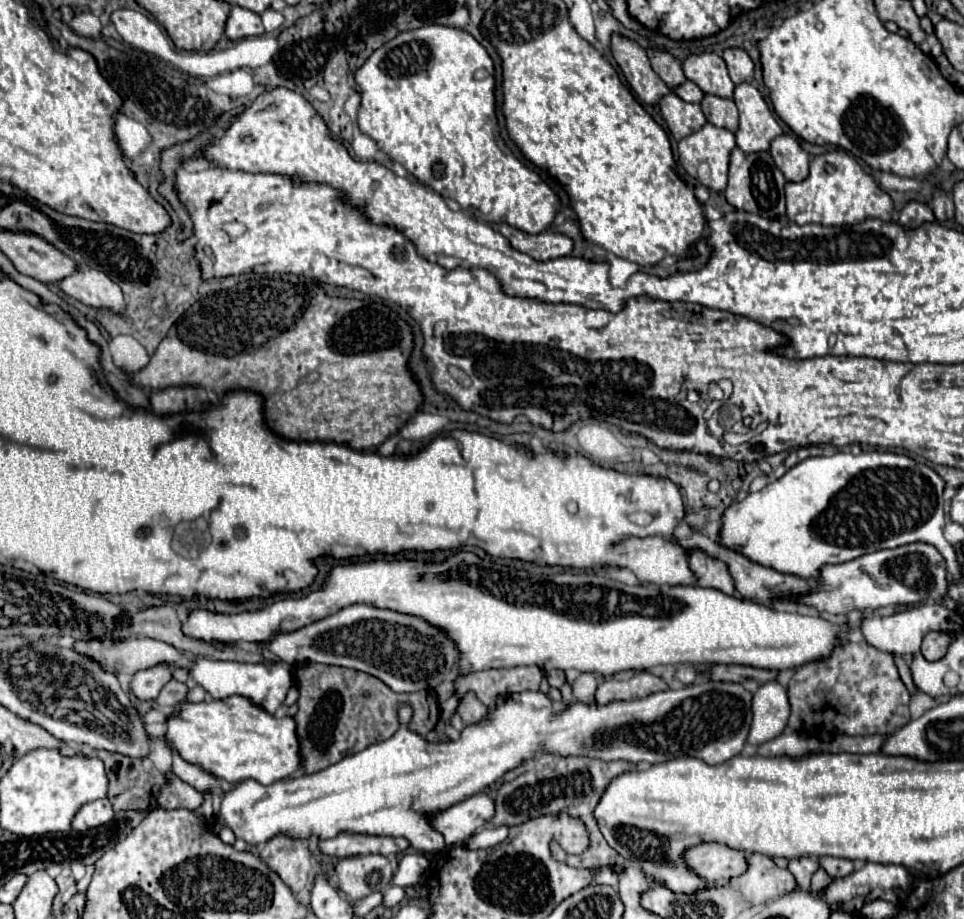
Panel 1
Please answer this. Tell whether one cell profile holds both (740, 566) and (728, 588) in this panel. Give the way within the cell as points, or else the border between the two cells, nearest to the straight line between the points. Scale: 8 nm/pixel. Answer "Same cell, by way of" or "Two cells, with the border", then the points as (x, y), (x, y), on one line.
Two cells, with the border (688, 553), (699, 549), (705, 552), (707, 556), (724, 562), (729, 569), (729, 574), (733, 577), (736, 589)

